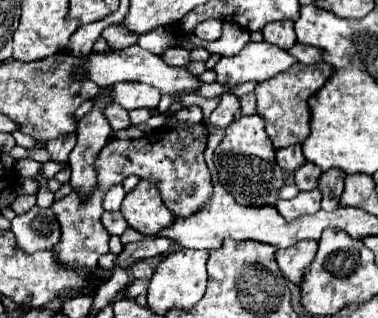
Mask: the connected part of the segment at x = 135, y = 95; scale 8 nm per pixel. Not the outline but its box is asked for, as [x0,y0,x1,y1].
[112,82,160,110]

